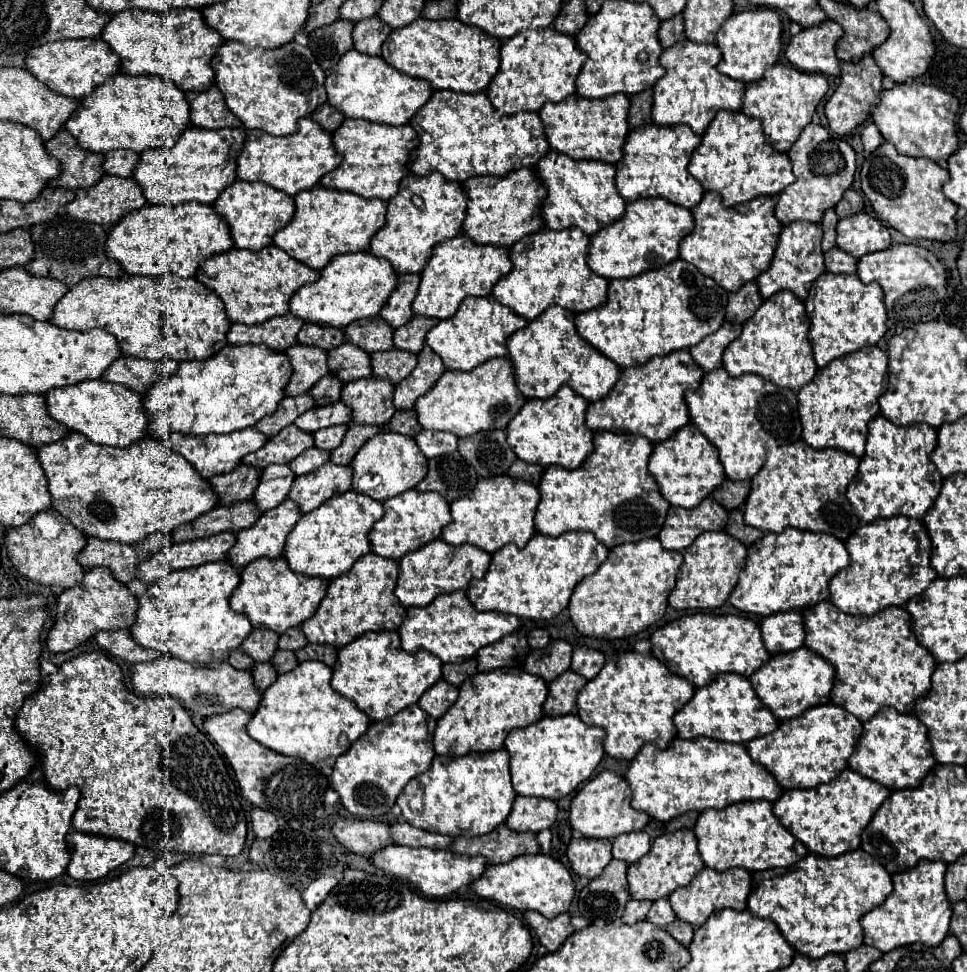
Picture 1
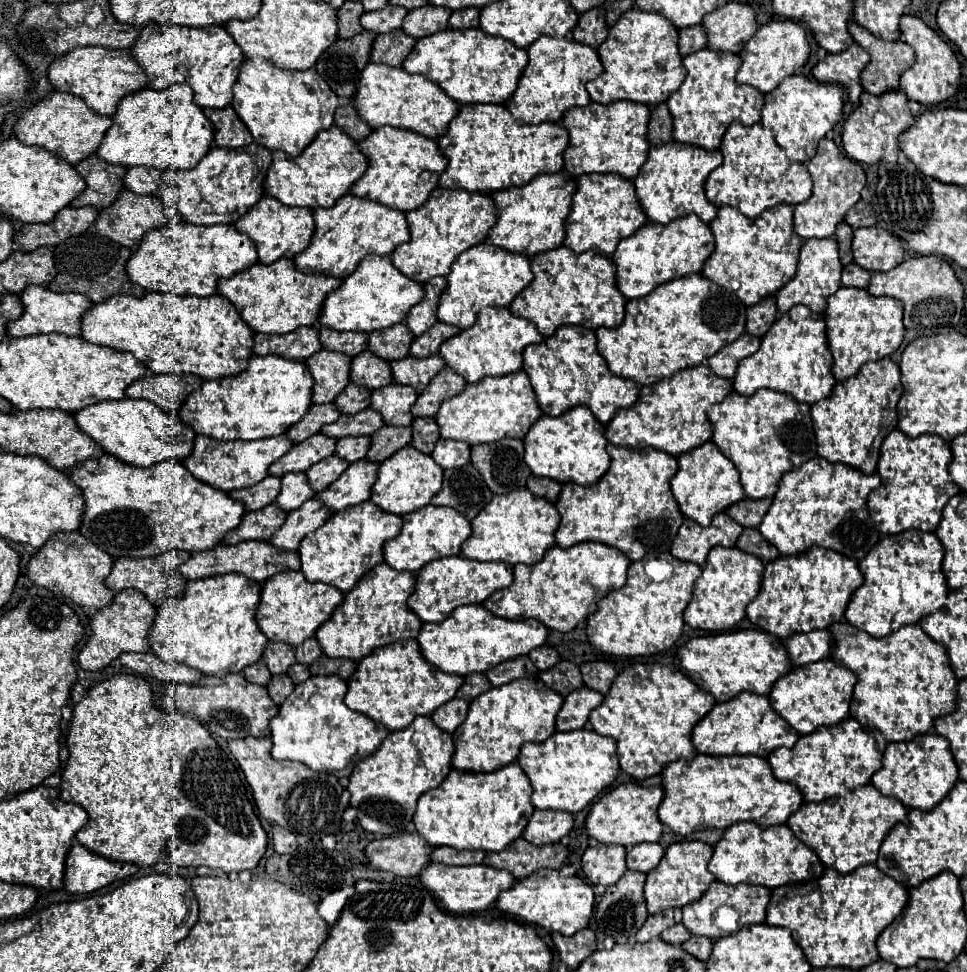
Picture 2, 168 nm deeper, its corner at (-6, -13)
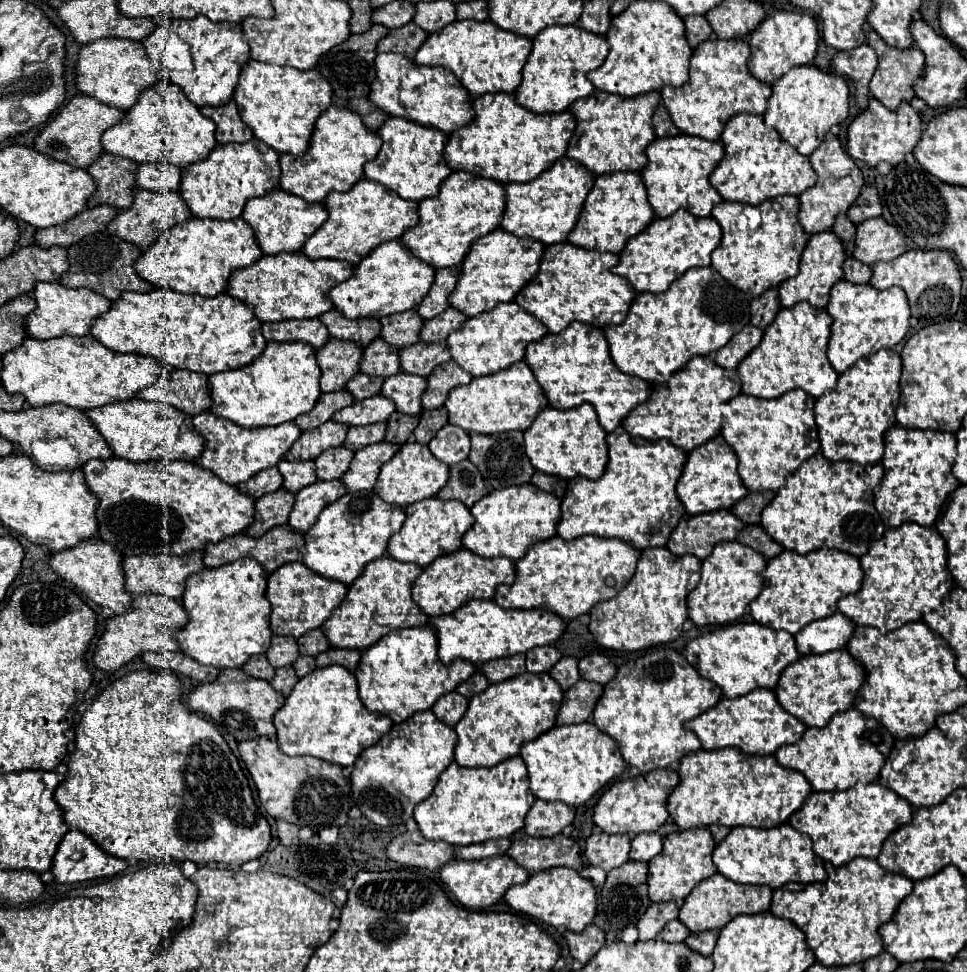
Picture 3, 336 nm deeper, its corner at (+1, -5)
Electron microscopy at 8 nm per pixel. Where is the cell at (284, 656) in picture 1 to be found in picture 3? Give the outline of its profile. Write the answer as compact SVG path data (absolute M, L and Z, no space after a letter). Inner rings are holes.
M298 656L296 660L294 660L294 670L296 670L296 674L298 674L298 678L302 678L302 676L306 676L306 674L310 674L314 668L316 668L316 664L314 664L314 658L312 656Z

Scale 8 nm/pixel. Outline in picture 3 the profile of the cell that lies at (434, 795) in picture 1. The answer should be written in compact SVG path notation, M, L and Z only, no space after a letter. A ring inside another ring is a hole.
M520 756L508 758L494 768L464 768L452 762L432 794L414 810L414 820L428 840L442 840L452 846L468 846L492 838L508 838L524 826L524 816L534 804L528 772Z

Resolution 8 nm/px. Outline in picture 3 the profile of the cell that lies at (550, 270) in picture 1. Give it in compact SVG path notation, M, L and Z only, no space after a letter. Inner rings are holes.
M570 242L550 244L544 248L538 274L516 294L514 302L538 318L552 334L562 332L562 328L574 320L598 328L618 324L626 318L636 292L626 280L612 272L616 264L618 256L610 252L600 254L598 250L584 250Z

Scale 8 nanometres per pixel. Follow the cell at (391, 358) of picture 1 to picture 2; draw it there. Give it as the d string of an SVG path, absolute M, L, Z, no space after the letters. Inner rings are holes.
M439 354L427 358L407 356L391 362L391 368L393 368L395 382L413 386L417 392L423 392L423 388L431 382L431 378L445 368L445 360Z

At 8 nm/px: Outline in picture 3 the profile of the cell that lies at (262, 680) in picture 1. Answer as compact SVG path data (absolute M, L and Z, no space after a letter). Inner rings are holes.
M284 666L284 668L276 668L276 674L270 680L270 686L276 692L280 692L282 696L288 696L292 692L292 688L294 688L296 682L298 682L298 676L296 676L294 668L292 666Z

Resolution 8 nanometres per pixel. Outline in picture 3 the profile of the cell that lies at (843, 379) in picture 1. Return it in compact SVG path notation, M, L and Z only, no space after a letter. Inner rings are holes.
M882 350L858 360L838 380L832 392L822 394L814 404L814 418L822 454L828 460L846 460L856 464L876 464L884 452L884 432L896 424L894 408L900 396L902 360L894 350Z

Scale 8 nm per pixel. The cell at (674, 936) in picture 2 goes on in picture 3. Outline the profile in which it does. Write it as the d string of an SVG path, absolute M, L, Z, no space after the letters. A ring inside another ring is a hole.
M670 920L670 922L664 926L664 930L660 932L660 938L662 938L664 942L684 942L688 934L690 934L688 928L686 928L680 920Z

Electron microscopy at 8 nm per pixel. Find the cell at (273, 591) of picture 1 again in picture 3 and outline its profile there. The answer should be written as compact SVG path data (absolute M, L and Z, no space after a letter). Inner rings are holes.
M290 562L268 576L266 598L272 606L270 630L274 634L300 638L308 630L320 628L322 622L330 616L330 612L334 612L342 604L346 592L348 592L346 584L318 576L312 570L308 570L302 562Z

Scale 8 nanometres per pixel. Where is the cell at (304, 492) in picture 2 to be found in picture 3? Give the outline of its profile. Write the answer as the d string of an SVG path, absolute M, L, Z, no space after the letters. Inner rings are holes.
M280 460L278 462L278 470L284 476L282 488L296 494L298 490L310 486L316 482L316 470L314 470L314 462L288 462L288 460Z

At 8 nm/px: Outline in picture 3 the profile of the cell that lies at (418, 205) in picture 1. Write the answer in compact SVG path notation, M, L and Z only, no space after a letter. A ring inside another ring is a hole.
M452 172L440 184L438 196L424 198L418 204L420 220L414 228L410 228L410 232L400 238L400 242L408 252L412 252L412 256L432 268L458 266L472 240L498 228L498 220L502 220L502 204L506 202L502 188L504 186L496 180L474 176L470 172Z

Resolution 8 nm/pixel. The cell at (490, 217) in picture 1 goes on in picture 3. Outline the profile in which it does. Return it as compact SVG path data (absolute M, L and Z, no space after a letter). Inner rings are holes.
M560 158L538 178L524 184L506 186L506 210L500 228L518 238L532 238L542 244L566 242L566 236L576 224L578 212L582 210L584 198L590 192L592 184L594 174L590 174L586 168L570 158Z

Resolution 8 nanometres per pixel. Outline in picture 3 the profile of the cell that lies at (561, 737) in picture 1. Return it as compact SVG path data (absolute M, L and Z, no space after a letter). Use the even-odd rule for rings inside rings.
M592 722L554 726L536 740L522 744L520 756L528 768L532 794L540 800L560 800L568 806L584 804L626 768L616 742Z

